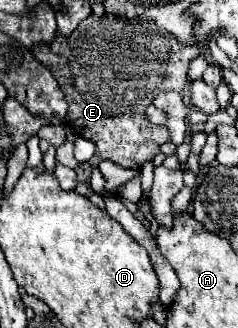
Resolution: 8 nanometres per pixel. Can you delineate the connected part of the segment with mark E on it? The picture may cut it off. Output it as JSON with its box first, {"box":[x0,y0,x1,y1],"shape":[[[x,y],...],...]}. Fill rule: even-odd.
{"box":[34,16,200,182],"shape":[[[96,16],[82,20],[70,36],[56,34],[52,44],[34,44],[34,56],[46,64],[46,68],[56,76],[64,98],[68,102],[68,124],[78,136],[96,142],[96,154],[92,160],[84,162],[78,172],[78,182],[90,182],[90,168],[98,166],[102,160],[112,160],[124,168],[142,168],[144,162],[152,160],[160,150],[160,144],[170,142],[170,132],[166,126],[156,126],[146,120],[146,108],[152,98],[166,90],[182,92],[186,82],[188,64],[200,54],[196,44],[180,44],[170,32],[156,28],[156,24],[140,20],[120,20],[118,16]]]}

